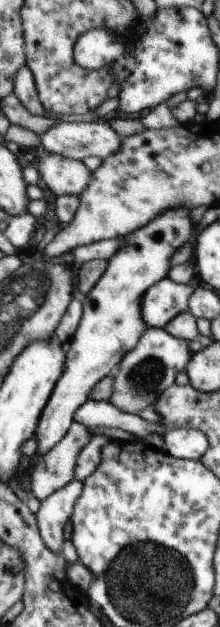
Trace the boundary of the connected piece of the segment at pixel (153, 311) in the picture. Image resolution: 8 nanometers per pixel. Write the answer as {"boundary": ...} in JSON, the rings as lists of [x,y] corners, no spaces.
{"boundary":[[[168,277],[154,283],[140,305],[144,323],[148,328],[165,328],[174,317],[188,311],[194,290],[189,284],[179,284]]]}

